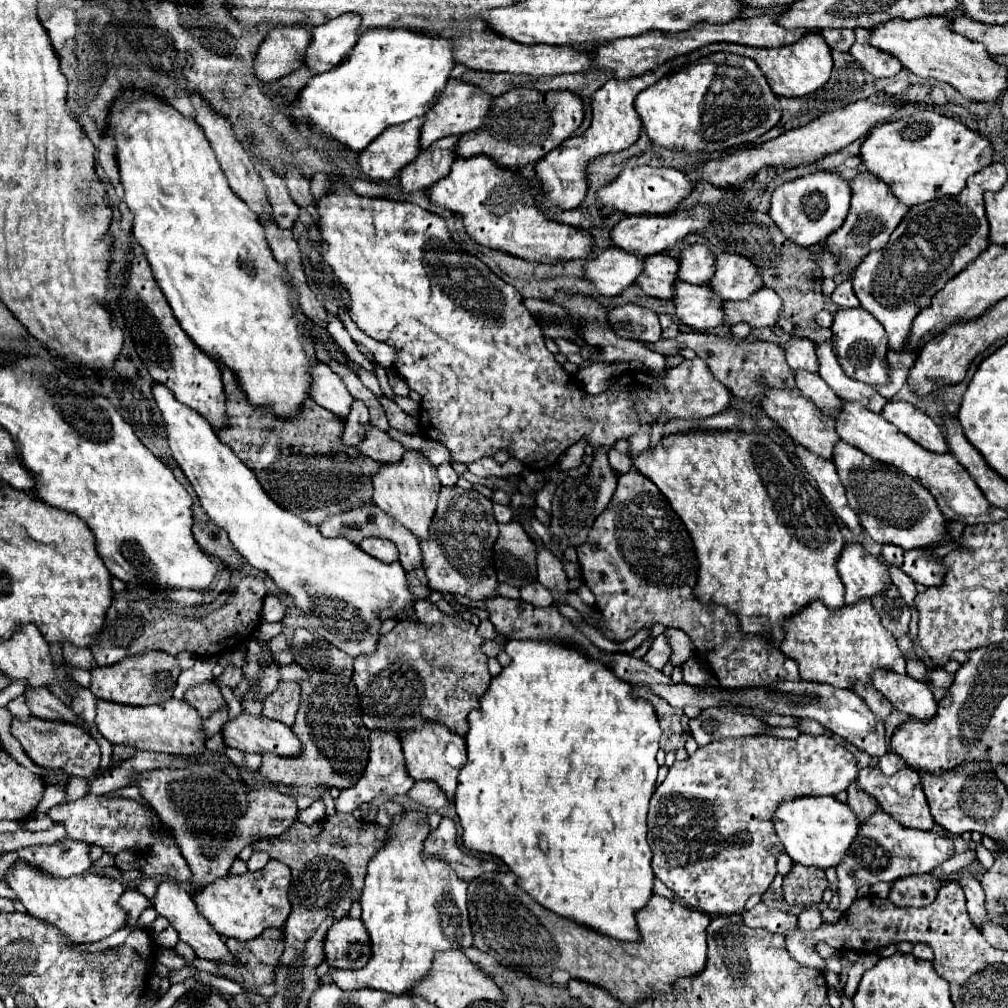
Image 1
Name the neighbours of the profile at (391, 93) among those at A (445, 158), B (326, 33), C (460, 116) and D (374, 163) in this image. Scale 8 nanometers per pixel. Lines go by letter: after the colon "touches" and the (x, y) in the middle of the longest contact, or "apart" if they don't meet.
A: apart
B: touches (343, 59)
C: touches (438, 96)
D: touches (389, 127)

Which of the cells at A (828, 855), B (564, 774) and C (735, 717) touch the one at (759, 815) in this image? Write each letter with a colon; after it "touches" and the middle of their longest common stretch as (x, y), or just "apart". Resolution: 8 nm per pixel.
A: touches (791, 799)
B: touches (646, 834)
C: touches (733, 737)

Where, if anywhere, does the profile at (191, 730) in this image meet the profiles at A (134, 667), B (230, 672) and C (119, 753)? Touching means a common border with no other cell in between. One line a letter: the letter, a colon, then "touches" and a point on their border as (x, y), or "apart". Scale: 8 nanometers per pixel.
A: touches (132, 704)
B: apart
C: touches (126, 745)

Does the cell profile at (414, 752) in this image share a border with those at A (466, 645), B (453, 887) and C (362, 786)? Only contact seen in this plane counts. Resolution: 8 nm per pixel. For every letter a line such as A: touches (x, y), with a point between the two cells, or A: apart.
A: touches (437, 722)
B: apart
C: touches (404, 760)

